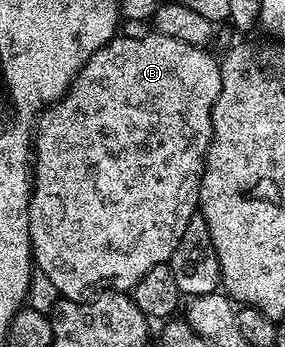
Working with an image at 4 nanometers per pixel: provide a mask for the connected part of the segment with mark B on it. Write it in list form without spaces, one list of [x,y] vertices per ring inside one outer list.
[[[150,33],[151,35],[143,35],[140,39],[134,39],[131,35],[120,34],[118,37],[109,40],[101,49],[97,49],[97,53],[93,53],[93,57],[89,57],[89,61],[85,61],[85,65],[75,74],[75,79],[71,83],[71,88],[63,94],[61,99],[48,107],[46,111],[40,114],[33,132],[33,186],[31,188],[31,204],[29,205],[29,237],[31,238],[31,254],[33,256],[34,266],[37,271],[56,286],[58,294],[65,299],[78,299],[86,301],[92,297],[98,296],[100,293],[127,293],[131,288],[137,285],[137,281],[141,281],[141,277],[145,277],[145,273],[149,273],[149,269],[153,269],[153,265],[161,265],[167,263],[171,258],[173,249],[177,249],[177,245],[181,241],[181,233],[185,233],[185,225],[189,225],[189,221],[196,215],[199,206],[199,182],[203,176],[203,164],[207,158],[207,150],[211,144],[211,114],[213,113],[213,105],[217,101],[217,97],[221,93],[221,73],[219,72],[220,60],[214,59],[210,54],[210,50],[194,47],[185,41],[177,41],[177,37],[165,37],[158,33]]]

